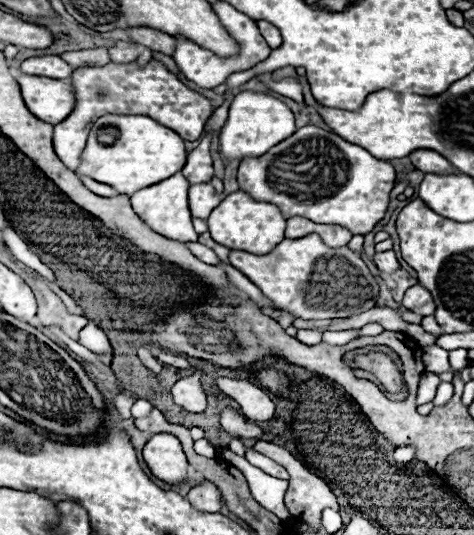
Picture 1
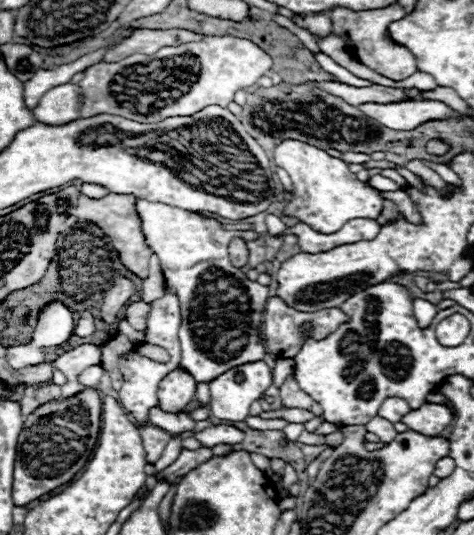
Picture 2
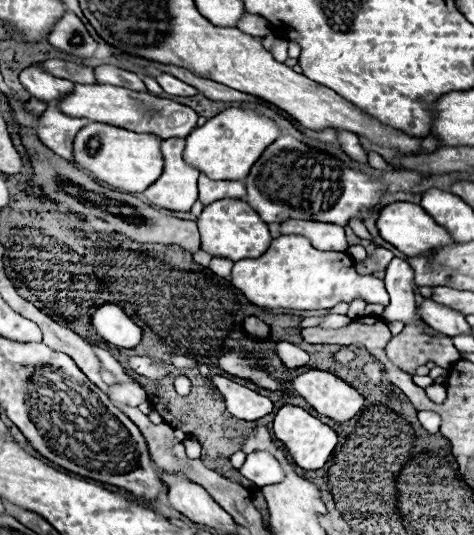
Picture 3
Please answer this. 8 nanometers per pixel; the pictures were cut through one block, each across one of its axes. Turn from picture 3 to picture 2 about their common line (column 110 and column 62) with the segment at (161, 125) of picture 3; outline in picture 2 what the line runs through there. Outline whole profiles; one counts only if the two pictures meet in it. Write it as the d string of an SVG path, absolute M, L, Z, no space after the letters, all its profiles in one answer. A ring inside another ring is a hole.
M62 84L46 92L38 106L32 110L36 122L48 126L62 126L80 118L80 86Z

